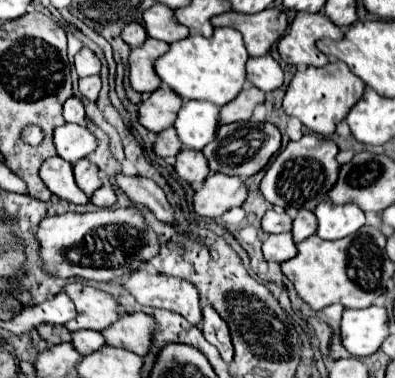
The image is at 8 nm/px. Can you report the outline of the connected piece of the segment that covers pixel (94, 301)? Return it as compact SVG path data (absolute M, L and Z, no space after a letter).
M71 282L63 288L63 292L73 300L77 308L77 316L65 324L69 332L89 328L89 330L103 330L105 326L113 324L119 318L119 304L109 294Z

